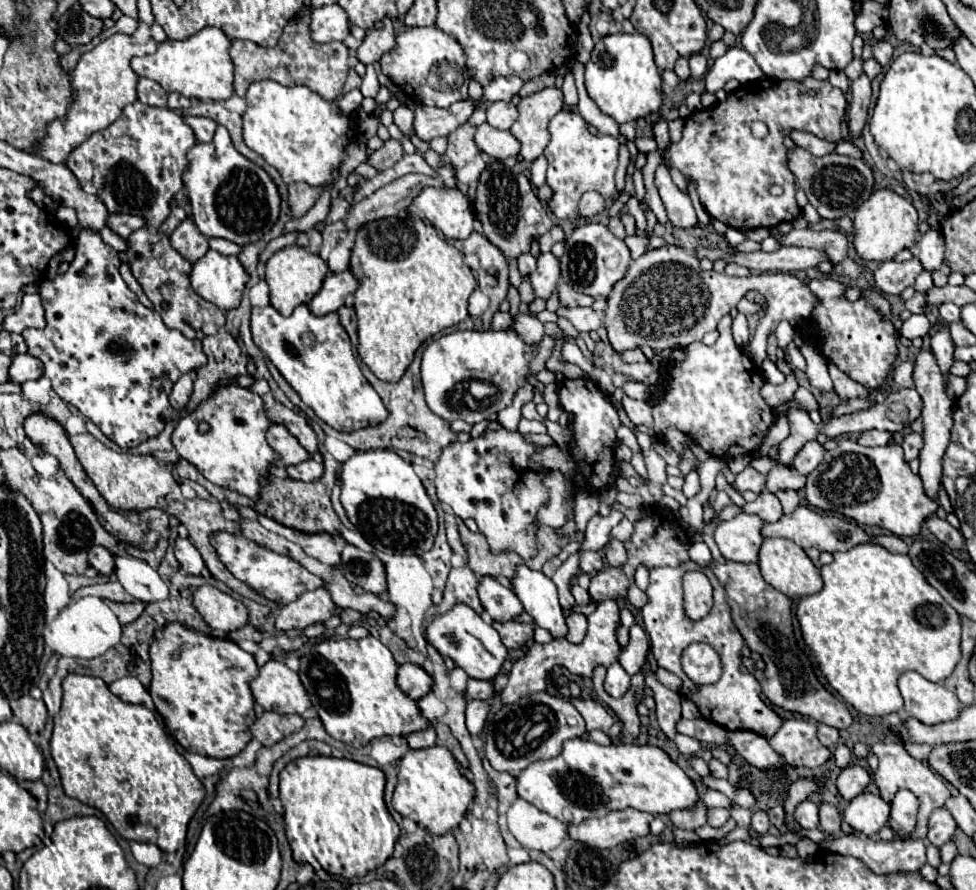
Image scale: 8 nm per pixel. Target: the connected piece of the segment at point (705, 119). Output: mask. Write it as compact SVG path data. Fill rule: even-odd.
M763 78L729 92L725 100L711 108L691 112L685 118L683 138L669 148L669 158L675 168L697 182L701 204L711 218L743 232L775 228L781 222L793 222L801 216L801 208L795 200L795 176L789 170L783 140L793 130L803 130L831 142L839 142L845 112L845 94L831 86L829 80L807 78L807 82L781 82ZM809 90L815 90L817 94L809 96ZM755 120L767 124L769 132L765 138L753 136L751 124ZM773 184L781 186L783 194L769 194Z

